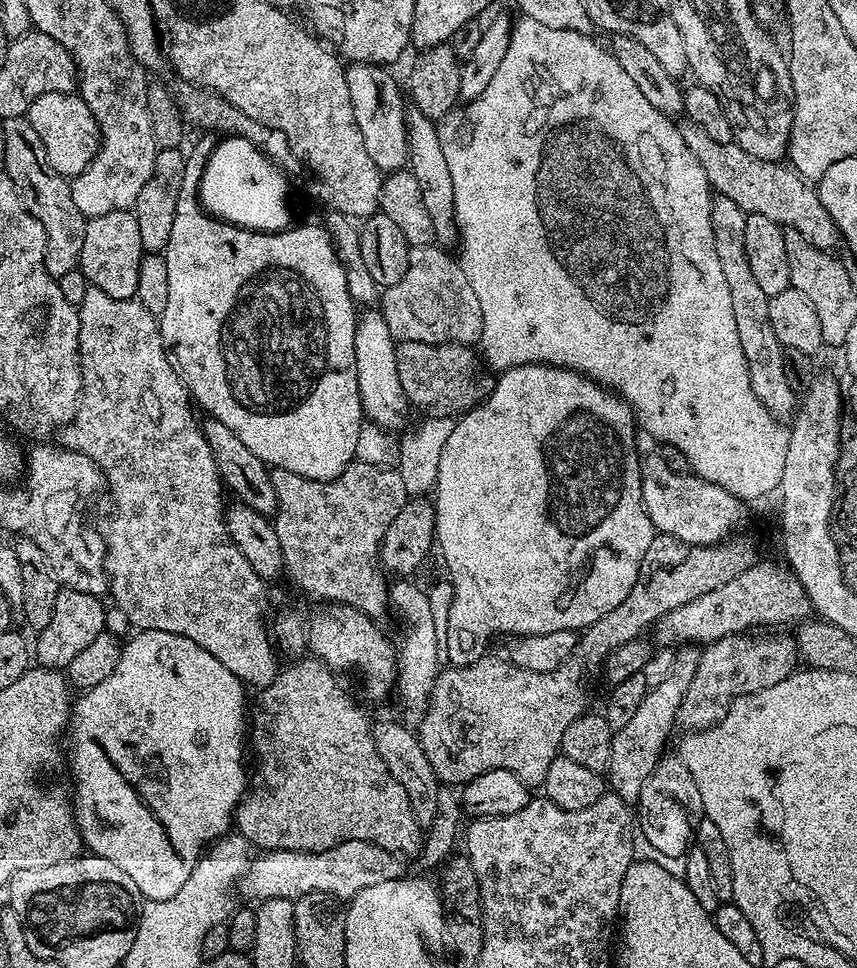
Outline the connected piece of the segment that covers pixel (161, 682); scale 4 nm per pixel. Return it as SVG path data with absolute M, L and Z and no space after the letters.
M140 630L121 647L118 666L114 666L110 678L98 682L98 686L87 689L84 696L75 701L70 717L72 732L72 772L76 775L74 788L74 815L76 827L80 829L82 844L93 856L101 856L130 877L134 886L138 886L144 900L165 900L174 898L194 866L205 855L206 846L229 835L234 824L236 805L244 798L250 784L250 776L244 773L244 752L246 756L246 704L244 708L245 685L214 654L210 654L198 642L182 634L170 634L166 630Z

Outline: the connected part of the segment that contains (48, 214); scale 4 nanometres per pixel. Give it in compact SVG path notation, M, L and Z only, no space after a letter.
M27 115L7 117L3 121L2 131L6 134L3 171L8 173L14 186L18 186L20 197L29 212L38 218L38 222L42 222L46 230L46 270L52 277L58 278L79 265L86 218L78 206L74 206L71 183L48 165L46 146L42 146L42 138L38 138L34 126L30 126Z

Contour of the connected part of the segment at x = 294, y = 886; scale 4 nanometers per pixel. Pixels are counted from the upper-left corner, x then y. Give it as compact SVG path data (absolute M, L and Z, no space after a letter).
M361 840L342 842L325 852L268 850L249 863L238 881L238 888L252 902L270 898L286 898L294 902L311 892L329 892L337 900L347 902L366 890L366 886L378 886L378 882L401 879L406 872L403 863L405 861L399 855Z

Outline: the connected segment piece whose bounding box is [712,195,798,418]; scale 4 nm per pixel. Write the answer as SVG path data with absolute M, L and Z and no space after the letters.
M717 195L712 201L712 225L714 242L718 246L718 259L730 289L730 303L734 309L734 327L738 330L738 342L742 342L742 354L746 358L746 370L750 374L750 386L754 394L777 418L791 417L798 404L797 393L790 390L782 367L784 348L770 326L770 302L767 294L758 287L750 262L746 262L746 214L730 198Z

